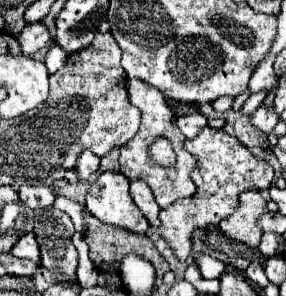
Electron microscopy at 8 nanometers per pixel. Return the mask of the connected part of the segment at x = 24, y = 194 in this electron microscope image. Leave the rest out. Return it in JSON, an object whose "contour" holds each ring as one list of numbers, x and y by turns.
{"contour":[[22,185,18,189,20,201,26,203,30,209,42,209,42,207,50,207,56,199,56,195,52,193,50,187,40,185,40,187,32,187,32,185]]}

